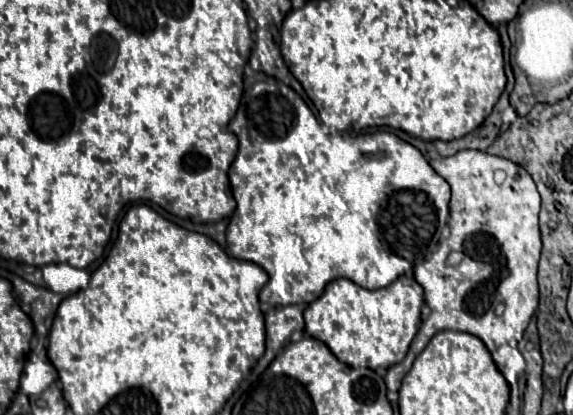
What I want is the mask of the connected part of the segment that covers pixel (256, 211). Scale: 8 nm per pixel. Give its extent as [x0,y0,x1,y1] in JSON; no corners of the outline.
[226,76,451,306]

